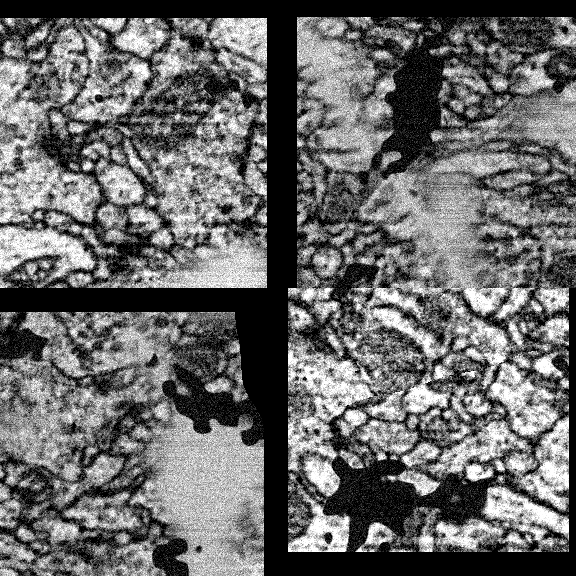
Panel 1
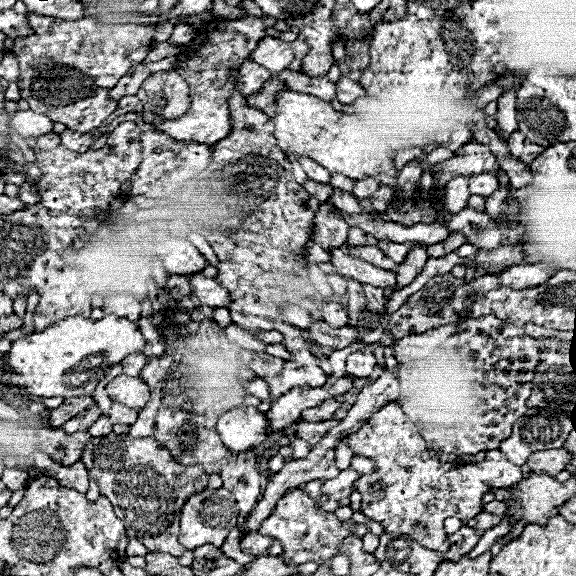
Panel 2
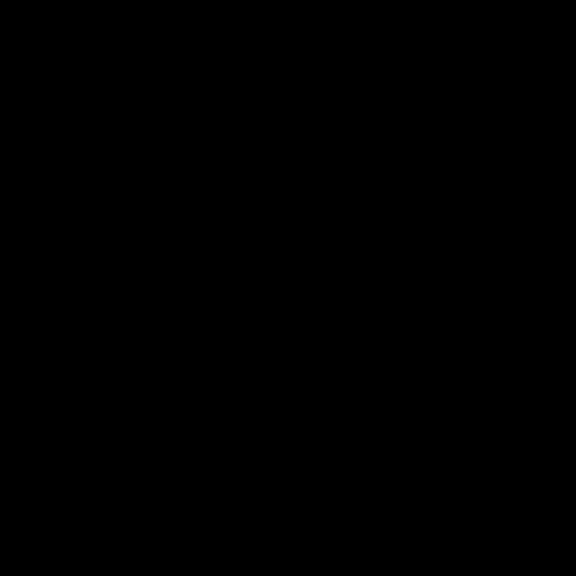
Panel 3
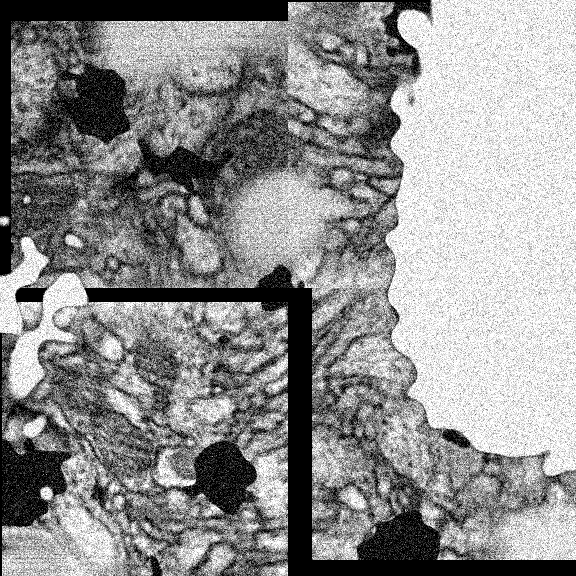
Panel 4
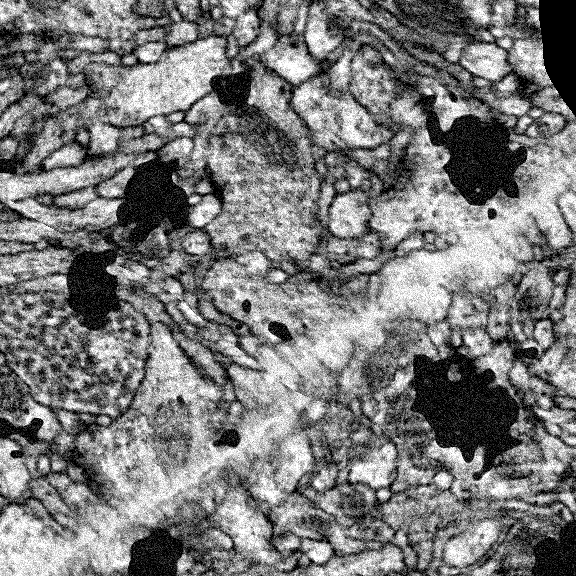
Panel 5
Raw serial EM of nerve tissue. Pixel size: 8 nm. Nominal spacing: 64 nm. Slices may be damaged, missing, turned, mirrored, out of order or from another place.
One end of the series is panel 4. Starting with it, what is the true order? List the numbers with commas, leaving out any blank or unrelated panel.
4, 2, 1, 5

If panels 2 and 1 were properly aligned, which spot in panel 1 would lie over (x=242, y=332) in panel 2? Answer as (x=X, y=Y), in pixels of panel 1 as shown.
(x=185, y=254)

